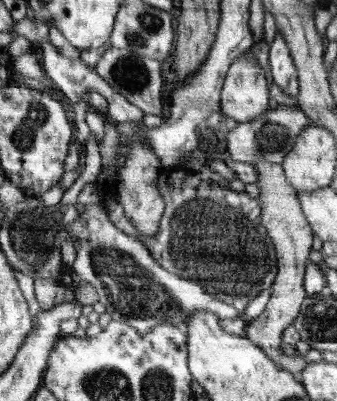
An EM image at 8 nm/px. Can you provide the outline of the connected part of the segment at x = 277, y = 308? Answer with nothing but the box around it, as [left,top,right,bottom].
[245,157,313,379]

